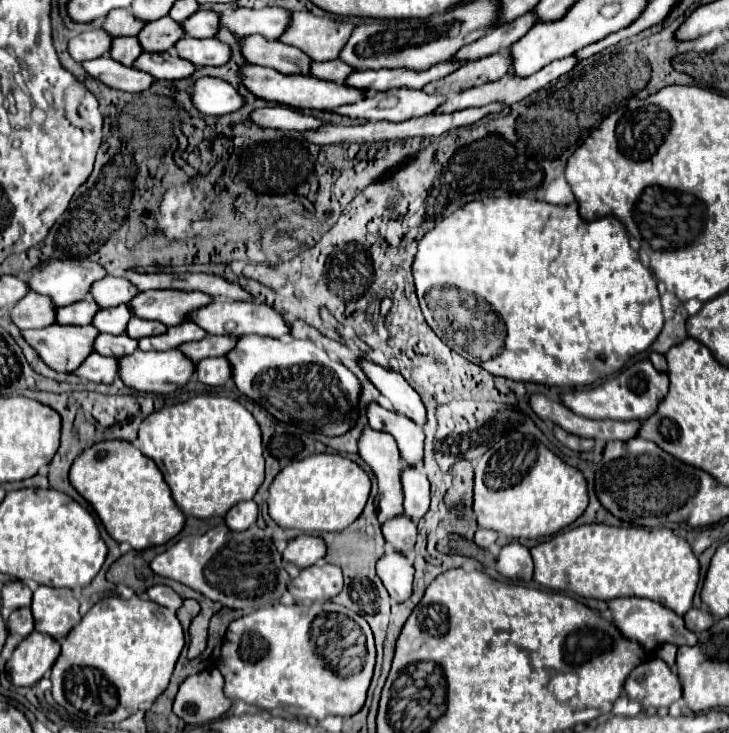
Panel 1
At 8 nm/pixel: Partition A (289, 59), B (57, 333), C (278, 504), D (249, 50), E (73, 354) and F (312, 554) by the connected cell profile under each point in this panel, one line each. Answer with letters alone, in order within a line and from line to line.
A D
B E
C
F

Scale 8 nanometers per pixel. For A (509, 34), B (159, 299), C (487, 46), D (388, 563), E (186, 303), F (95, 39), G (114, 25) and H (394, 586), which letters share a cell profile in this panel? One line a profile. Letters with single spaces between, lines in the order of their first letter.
A C
B E
D H
F
G

